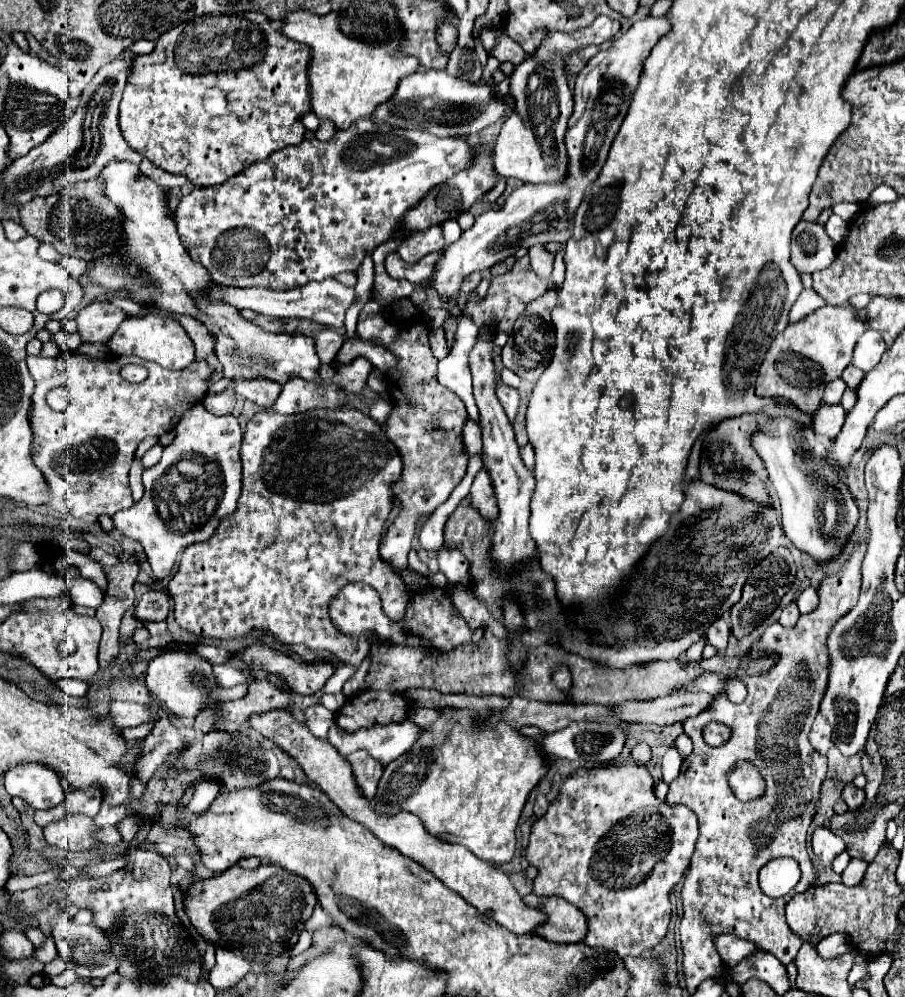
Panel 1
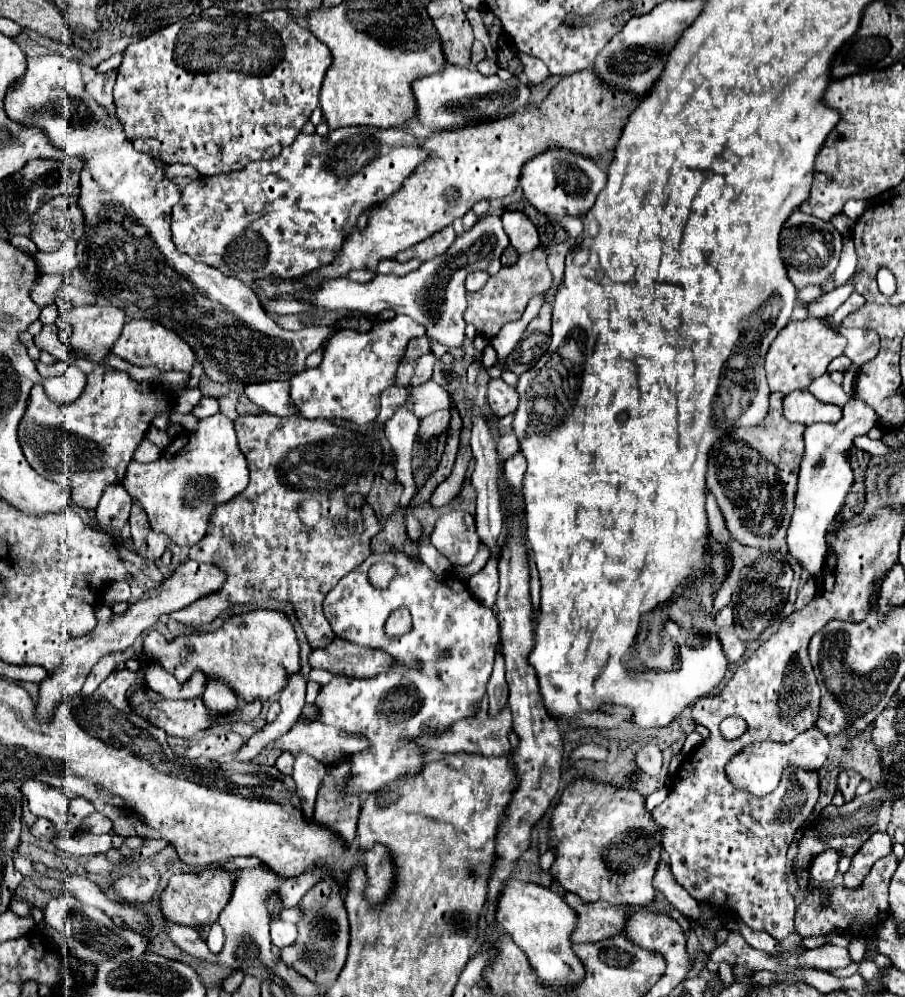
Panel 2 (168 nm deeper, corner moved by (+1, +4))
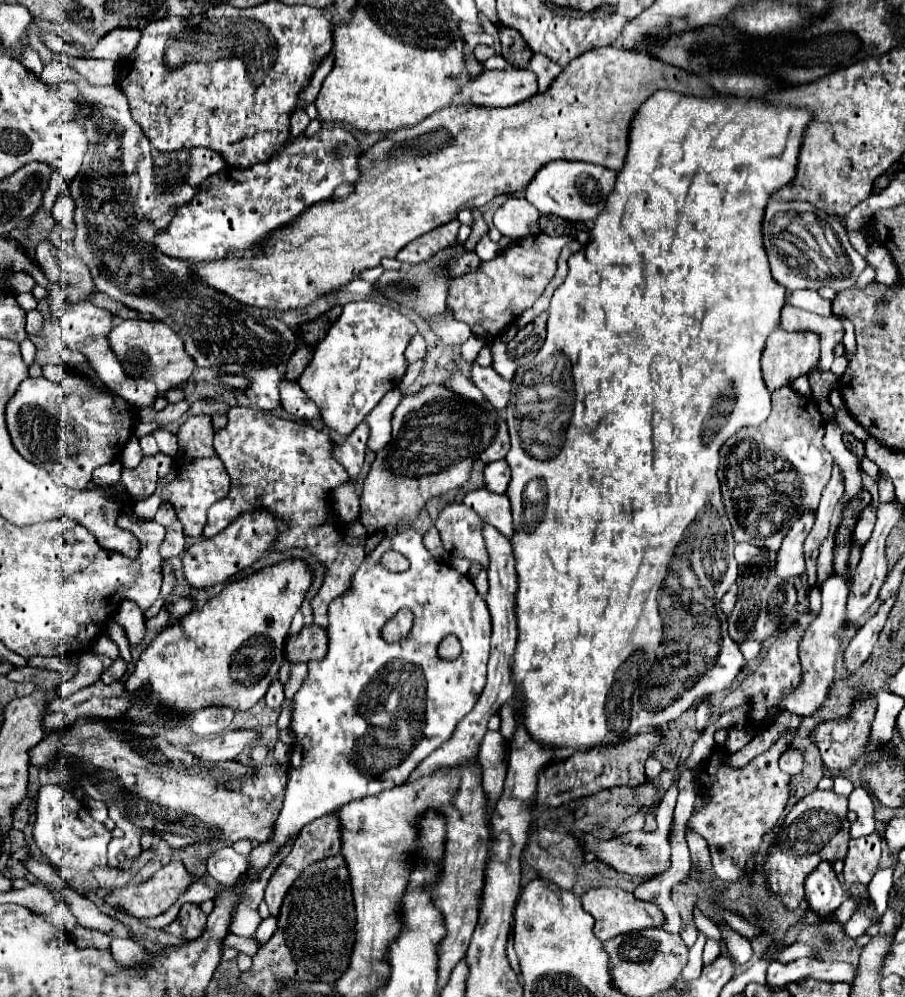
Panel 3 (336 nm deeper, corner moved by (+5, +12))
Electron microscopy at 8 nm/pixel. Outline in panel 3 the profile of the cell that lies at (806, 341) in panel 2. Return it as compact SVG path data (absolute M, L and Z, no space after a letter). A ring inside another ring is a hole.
M777 328L765 344L765 352L761 356L761 368L763 368L763 380L767 388L773 392L779 386L791 384L795 378L807 374L815 366L819 366L819 334L817 332L787 332L783 328Z

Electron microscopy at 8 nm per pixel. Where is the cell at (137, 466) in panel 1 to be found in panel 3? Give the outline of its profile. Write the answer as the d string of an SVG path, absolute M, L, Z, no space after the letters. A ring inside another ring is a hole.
M143 436L143 438L139 438L139 444L141 444L141 450L143 450L145 456L155 456L155 454L159 452L157 442L155 442L153 436Z

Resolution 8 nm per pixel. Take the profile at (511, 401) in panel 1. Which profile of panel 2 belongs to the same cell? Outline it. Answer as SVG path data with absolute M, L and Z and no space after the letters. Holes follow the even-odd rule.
M491 380L487 386L487 404L489 410L497 416L503 418L507 414L513 414L517 410L519 394L513 386L505 384L503 380Z

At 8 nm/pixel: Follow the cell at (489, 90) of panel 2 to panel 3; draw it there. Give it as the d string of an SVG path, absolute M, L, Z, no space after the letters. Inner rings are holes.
M507 66L505 70L485 70L477 78L469 78L459 94L473 106L505 108L535 96L537 78L529 68Z

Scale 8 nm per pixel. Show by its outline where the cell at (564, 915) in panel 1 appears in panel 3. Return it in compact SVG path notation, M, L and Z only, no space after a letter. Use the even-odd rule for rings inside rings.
M591 888L581 896L581 904L595 918L593 932L601 942L615 938L623 932L633 932L633 930L643 930L643 928L659 928L663 924L663 914L659 914L655 904L637 900L631 892L625 892L621 888Z

